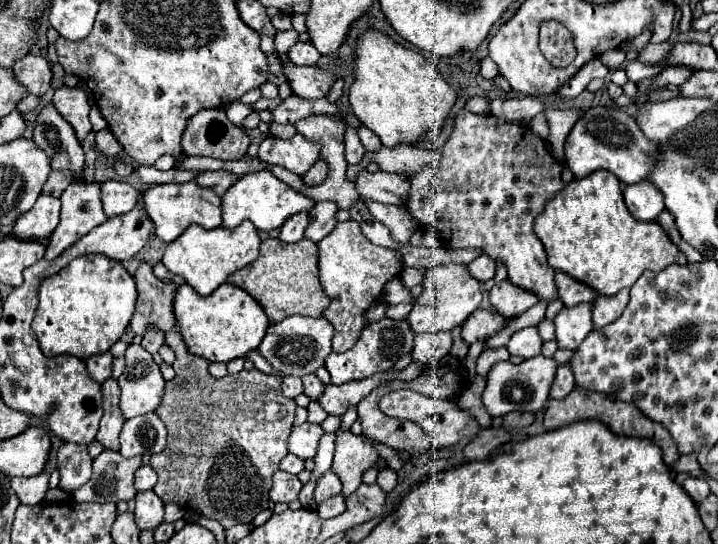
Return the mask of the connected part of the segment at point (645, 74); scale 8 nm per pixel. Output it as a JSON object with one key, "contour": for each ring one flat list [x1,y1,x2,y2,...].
{"contour":[[635,60,635,62,631,62,631,64,625,68,625,72,627,72,627,78,629,78,631,82,641,82,643,78,651,78,651,76,659,74,665,66,667,66,667,64,649,66,649,64,641,64,641,62]]}

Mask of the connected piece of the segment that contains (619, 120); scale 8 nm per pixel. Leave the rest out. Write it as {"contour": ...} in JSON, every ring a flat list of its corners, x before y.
{"contour":[[605,106,591,108,569,132,565,140,565,162,575,178,587,178,587,174,603,168,613,172,623,184,635,184,645,180,651,172,655,146,639,132,633,116,611,110]]}

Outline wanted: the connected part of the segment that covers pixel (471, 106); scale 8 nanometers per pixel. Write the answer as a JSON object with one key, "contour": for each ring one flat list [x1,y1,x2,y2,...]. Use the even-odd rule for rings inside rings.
{"contour":[[469,98,463,106,465,110,473,112,473,114,487,114,489,112,489,106,487,106,487,98]]}

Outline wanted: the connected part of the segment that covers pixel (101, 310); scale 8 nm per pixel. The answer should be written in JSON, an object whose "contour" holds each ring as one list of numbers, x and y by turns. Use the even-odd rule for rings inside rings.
{"contour":[[103,254,81,256,41,284,33,332,45,356,71,354,87,360,93,354,107,352,123,336,133,318,135,302,135,280,119,262]]}

